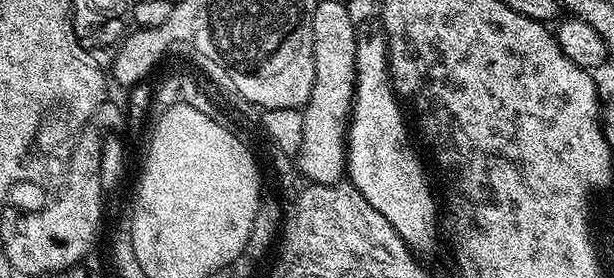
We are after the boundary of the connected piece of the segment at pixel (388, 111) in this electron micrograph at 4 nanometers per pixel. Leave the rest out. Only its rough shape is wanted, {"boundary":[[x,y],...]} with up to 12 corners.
{"boundary":[[378,22],[355,29],[345,175],[416,252],[435,243]]}

